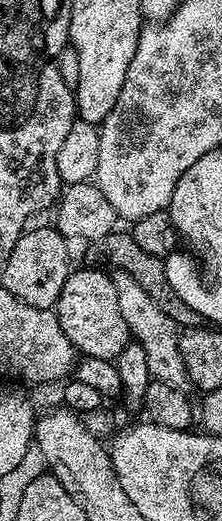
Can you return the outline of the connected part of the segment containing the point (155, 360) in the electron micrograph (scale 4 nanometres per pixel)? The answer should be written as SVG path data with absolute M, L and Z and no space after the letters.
M116 269L113 277L117 288L117 304L121 304L121 317L125 319L130 337L145 351L145 364L149 364L149 372L156 382L164 382L170 386L186 387L189 375L181 360L179 348L179 331L181 327L137 284L137 280L127 270Z

